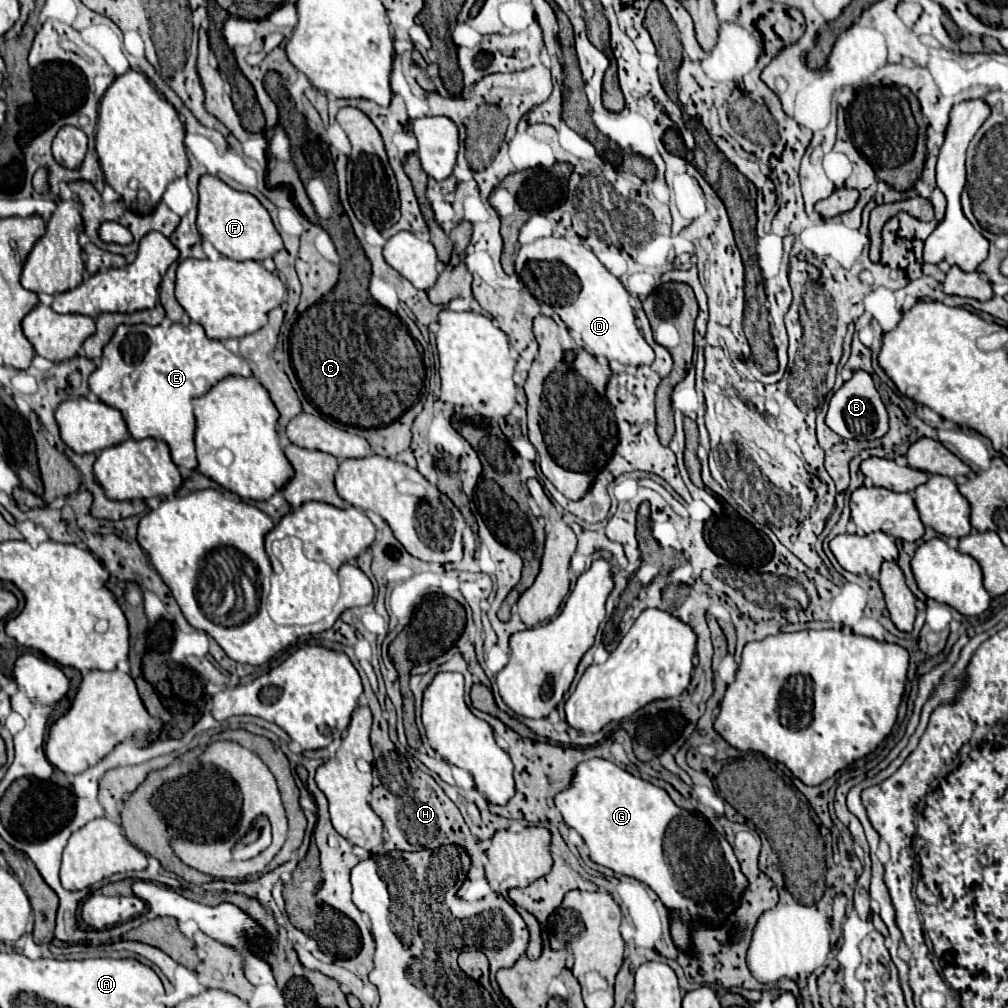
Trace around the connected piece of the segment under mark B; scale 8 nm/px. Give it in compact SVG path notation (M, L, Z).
M856 371L850 381L846 381L832 397L826 425L846 439L878 439L888 431L888 413L874 387L872 377L866 371Z

